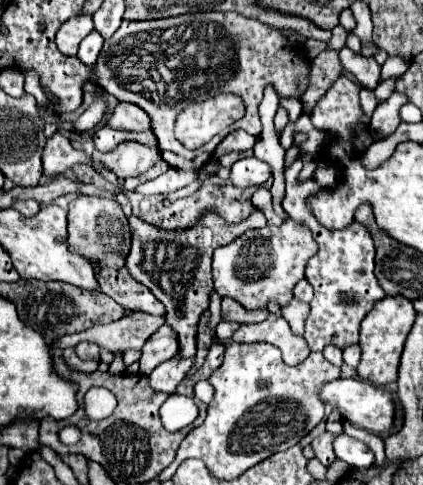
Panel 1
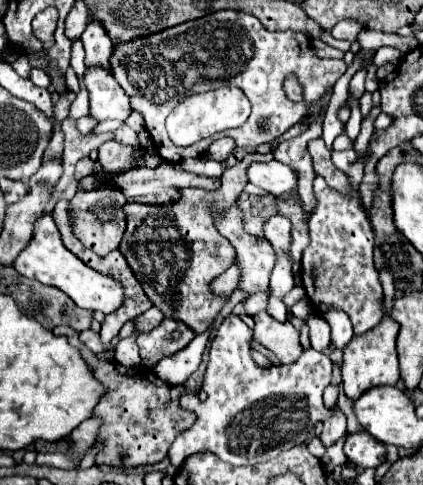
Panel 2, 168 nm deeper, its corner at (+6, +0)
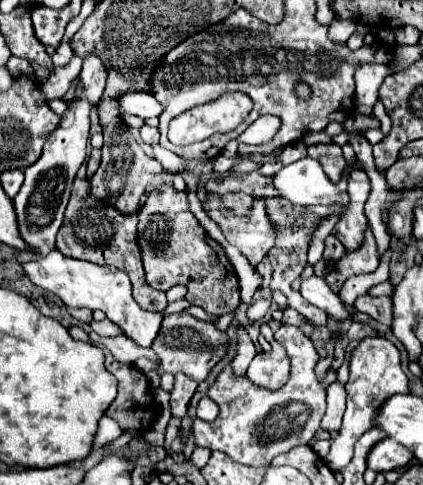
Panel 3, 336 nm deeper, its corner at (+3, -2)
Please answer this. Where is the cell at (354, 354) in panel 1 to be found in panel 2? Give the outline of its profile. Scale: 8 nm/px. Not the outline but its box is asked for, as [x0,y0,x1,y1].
[326,310,354,350]

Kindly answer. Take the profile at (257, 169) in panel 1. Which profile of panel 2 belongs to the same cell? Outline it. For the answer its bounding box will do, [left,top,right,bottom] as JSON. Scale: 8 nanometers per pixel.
[246,160,298,194]

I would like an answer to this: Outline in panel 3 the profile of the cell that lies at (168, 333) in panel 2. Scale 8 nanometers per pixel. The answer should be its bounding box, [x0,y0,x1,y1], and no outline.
[153,314,229,382]

